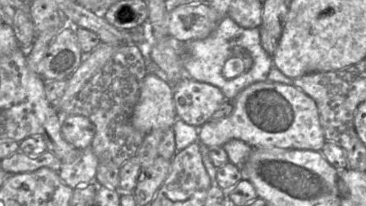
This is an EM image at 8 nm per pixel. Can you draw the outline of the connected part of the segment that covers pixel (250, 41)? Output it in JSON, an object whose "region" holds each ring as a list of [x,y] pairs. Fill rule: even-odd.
{"region":[[[228,16],[220,19],[216,29],[207,38],[180,43],[179,57],[182,59],[185,77],[219,88],[226,100],[234,100],[246,87],[266,81],[273,66],[272,56],[261,46],[259,29],[242,28]],[[234,47],[242,47],[252,58],[252,65],[236,77],[226,79],[222,76],[222,68],[225,62],[230,59],[230,57],[227,57],[227,52]]]}

